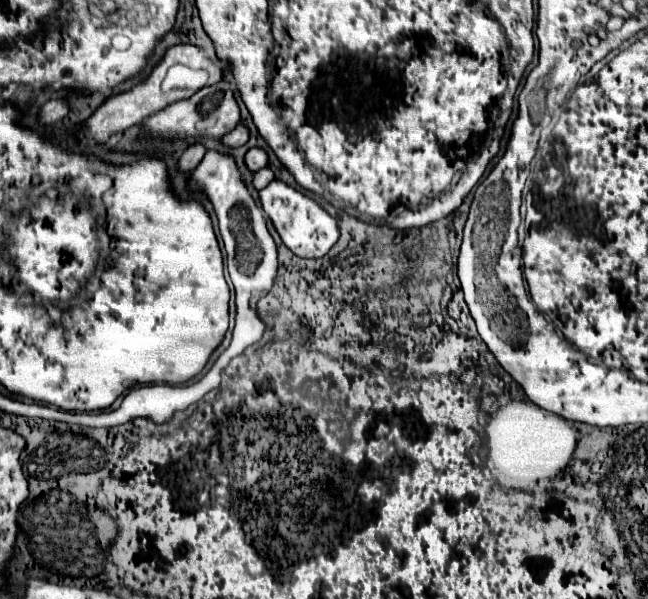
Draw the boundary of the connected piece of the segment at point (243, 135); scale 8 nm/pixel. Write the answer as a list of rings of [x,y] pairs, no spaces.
[[[238,124],[230,134],[222,136],[220,142],[222,142],[224,146],[228,146],[228,148],[240,148],[240,146],[246,144],[246,140],[248,140],[248,130]]]

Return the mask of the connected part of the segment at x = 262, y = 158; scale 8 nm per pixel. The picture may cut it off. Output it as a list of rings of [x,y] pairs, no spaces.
[[[250,148],[248,152],[246,152],[246,156],[244,156],[244,164],[246,164],[246,168],[250,170],[250,172],[258,172],[260,168],[264,168],[266,166],[266,152],[264,150],[260,150],[260,148]]]

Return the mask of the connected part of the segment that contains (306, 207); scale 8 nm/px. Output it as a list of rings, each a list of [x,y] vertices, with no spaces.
[[[272,180],[264,190],[258,192],[260,204],[268,218],[272,220],[276,232],[280,234],[282,242],[298,256],[298,258],[322,258],[338,240],[338,222],[328,216],[312,198],[304,192],[286,186],[280,180]]]

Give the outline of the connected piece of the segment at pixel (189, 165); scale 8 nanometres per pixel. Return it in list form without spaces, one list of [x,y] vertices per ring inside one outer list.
[[[200,144],[190,146],[190,148],[180,156],[180,160],[178,160],[178,170],[180,170],[180,172],[192,172],[192,170],[198,166],[198,162],[202,160],[204,154],[206,154],[204,146],[200,146]]]

